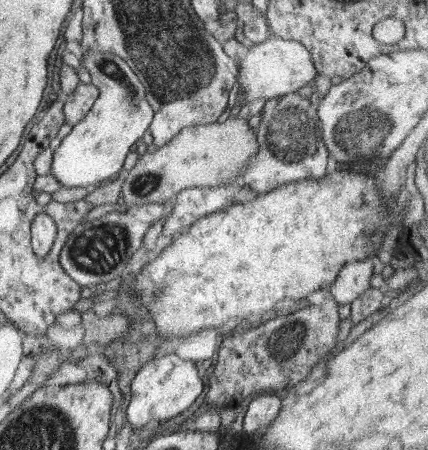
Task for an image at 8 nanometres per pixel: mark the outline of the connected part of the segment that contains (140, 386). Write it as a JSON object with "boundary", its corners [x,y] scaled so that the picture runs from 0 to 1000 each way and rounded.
{"boundary":[[[411,787],[386,789],[371,800],[357,798],[318,820],[318,833],[306,847],[306,891],[297,904],[297,931],[315,949],[329,949],[357,931],[371,931],[376,938],[418,927],[456,896],[474,864],[479,856],[470,849],[460,813],[449,802],[425,798]]]}

